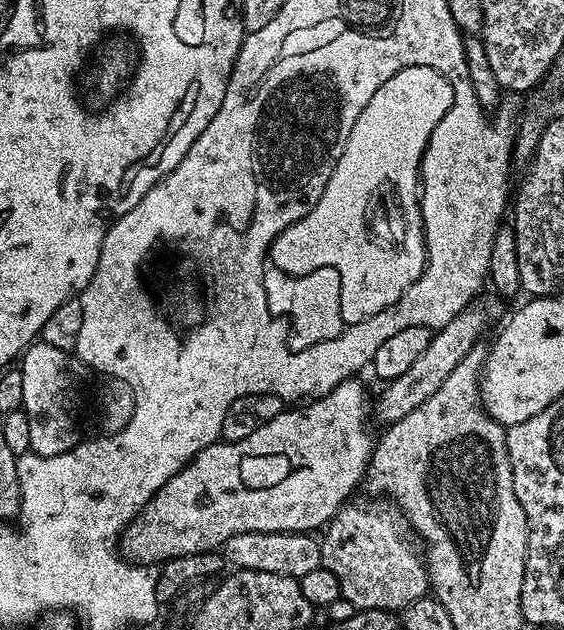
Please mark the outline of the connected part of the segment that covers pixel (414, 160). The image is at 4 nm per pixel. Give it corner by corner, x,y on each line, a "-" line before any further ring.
429,66
402,68
397,74
393,74
393,78
389,78
389,82
385,82
385,86
378,88
373,98
369,98
369,106
365,106
357,122
353,122
353,130
325,186
325,194
321,194
317,206
313,206
313,210
305,214
305,218
295,221
293,226
279,232
278,238
272,244
273,274
277,278
277,264
281,274
281,280
269,280
267,276
267,290
275,312
277,312
277,292
273,292
273,282
301,280
301,276
305,280
305,274
307,278
315,280
319,274
319,276
327,276
329,284
325,288
343,288
343,292
339,292
343,294
343,316
347,320
361,322
361,316
364,321
395,304
409,290
413,278
425,275
425,270
429,270
429,262
425,258
411,259
419,251
420,255
433,237
426,230
416,230
409,232
409,242
401,246
401,236
406,233
406,230
401,230
401,224
408,222
405,222
405,218
399,218
403,212
399,204
403,196
407,196
407,200
420,198
419,164
423,161
423,151
427,148
433,130
437,130
437,122
441,122
449,106
456,103
457,97
455,91
451,89
451,83
440,72

